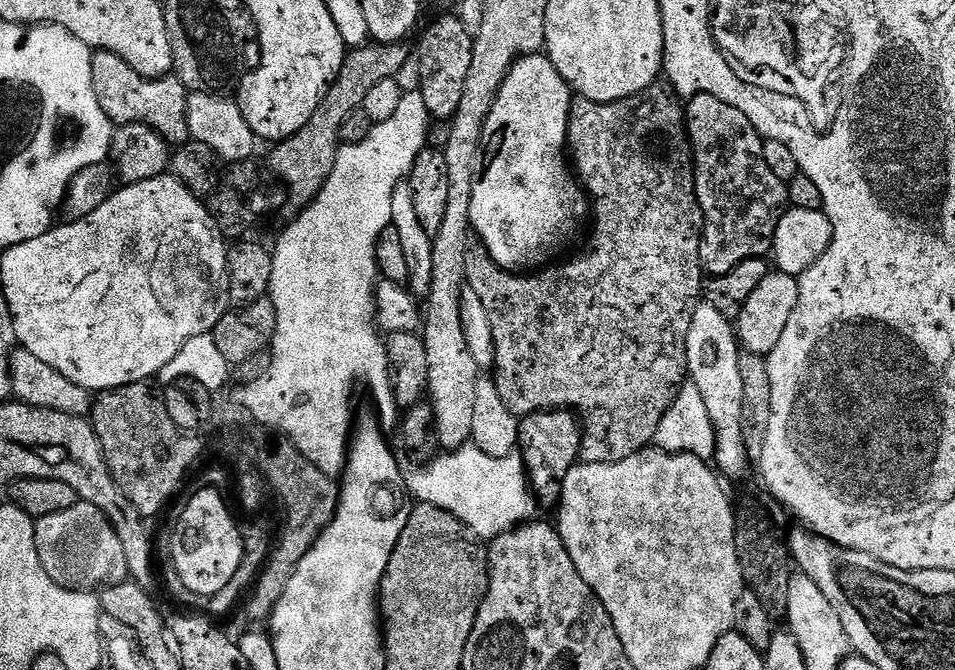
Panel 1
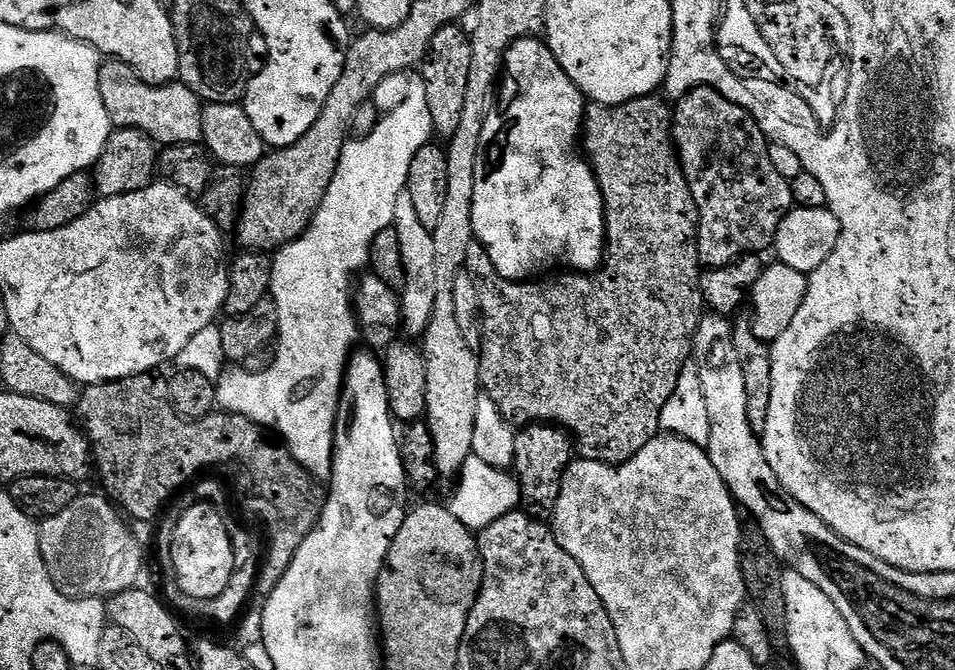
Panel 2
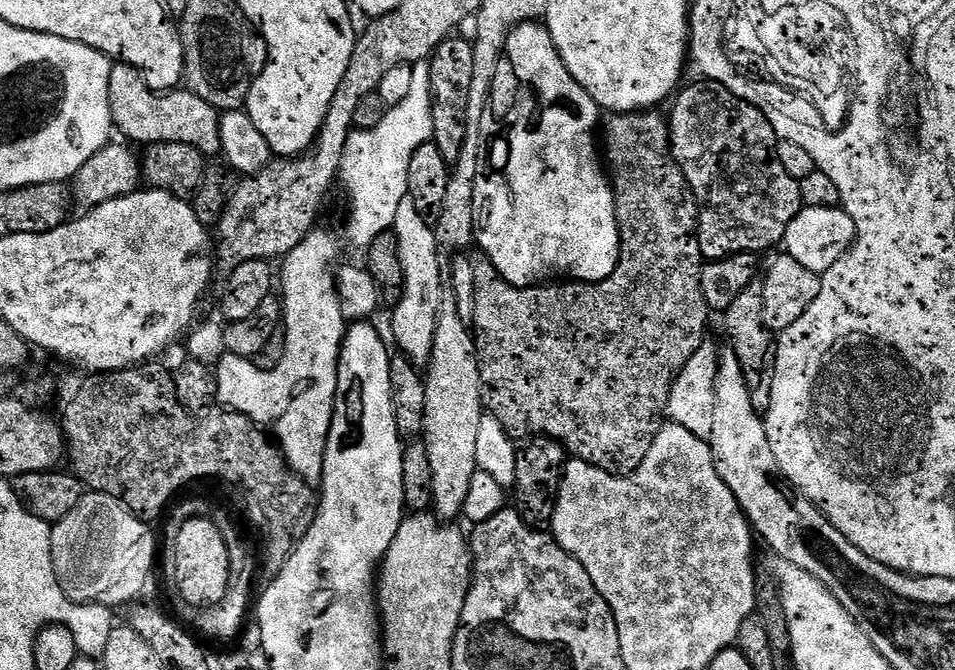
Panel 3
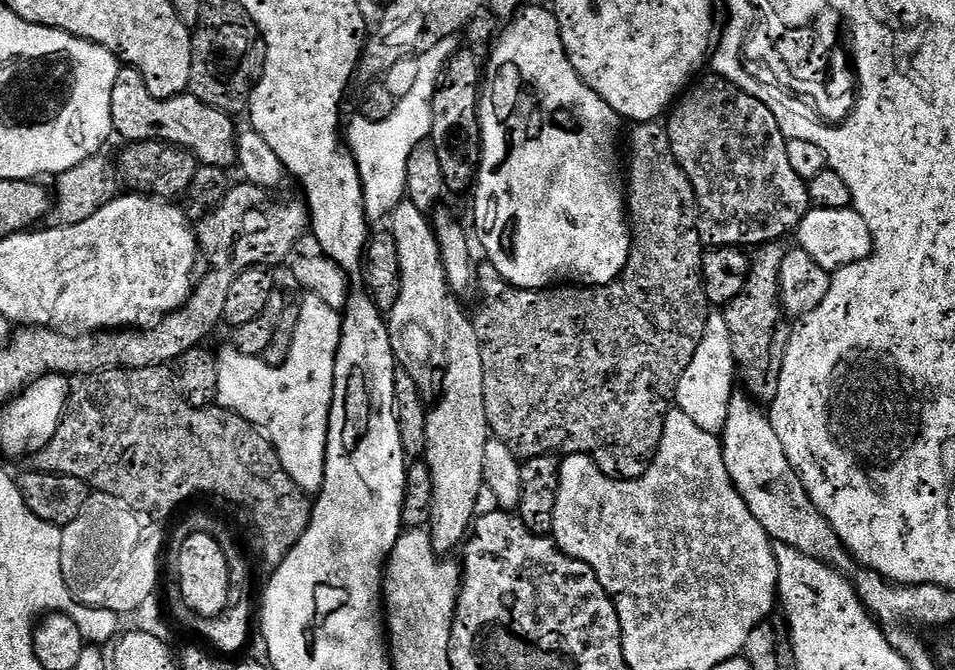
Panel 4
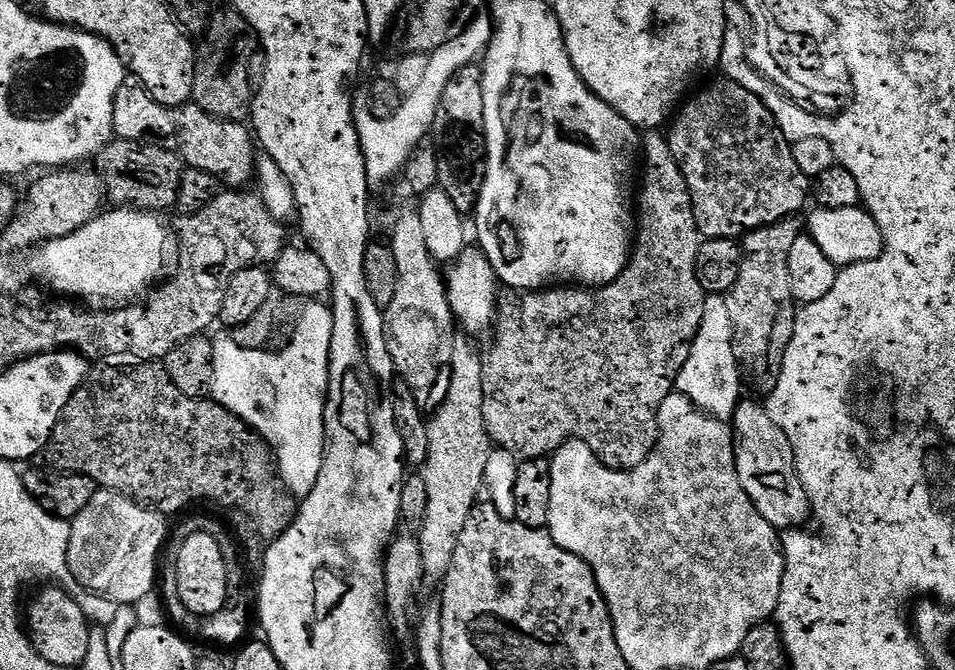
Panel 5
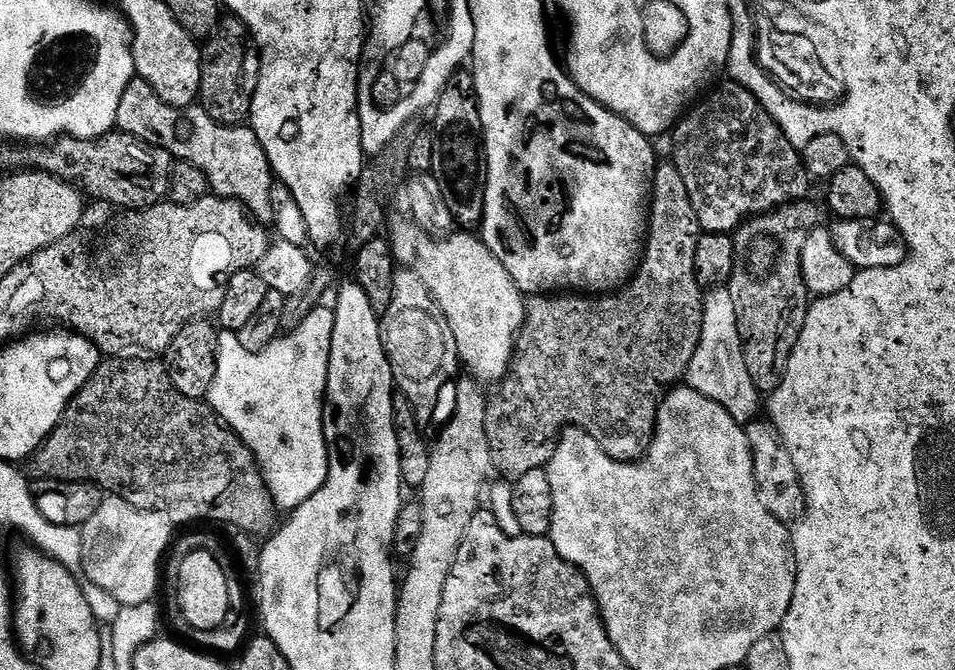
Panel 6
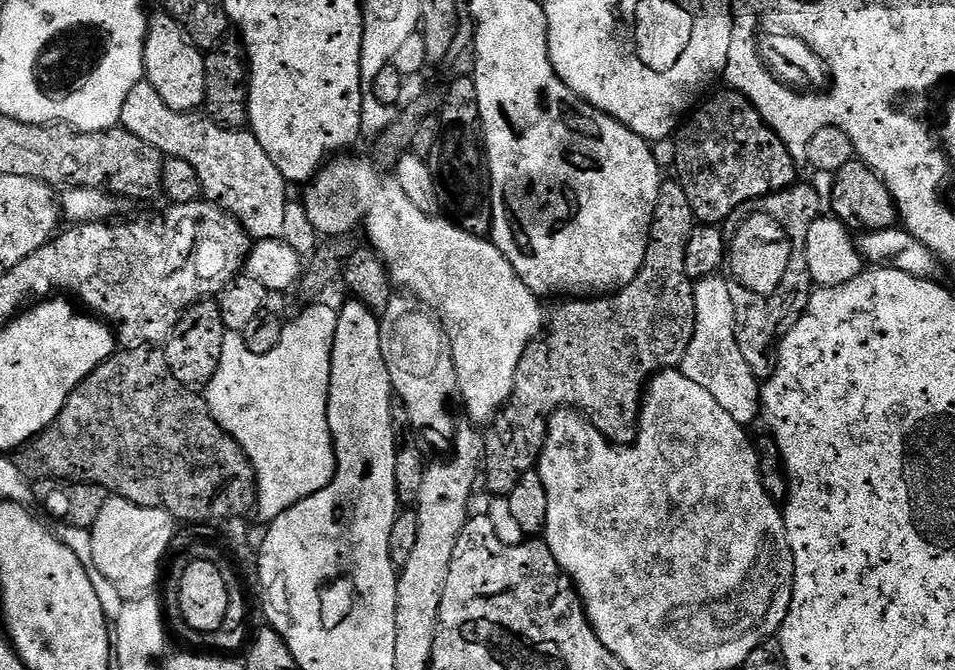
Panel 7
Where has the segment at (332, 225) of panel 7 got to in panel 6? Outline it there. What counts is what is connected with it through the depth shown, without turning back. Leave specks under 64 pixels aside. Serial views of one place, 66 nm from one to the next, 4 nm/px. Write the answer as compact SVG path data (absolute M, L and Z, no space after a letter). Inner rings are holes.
M411 219L396 220L392 224L390 243L392 254L396 257L397 265L410 266L412 271L422 278L426 290L438 302L446 322L450 322L450 330L454 330L454 342L458 346L461 365L466 369L467 375L481 385L495 385L503 380L508 372L516 350L516 338L524 326L526 315L526 296L520 287L506 274L506 266L494 258L494 254L483 239L476 234L460 234L464 236L449 235L447 238L428 236L420 227L412 223Z

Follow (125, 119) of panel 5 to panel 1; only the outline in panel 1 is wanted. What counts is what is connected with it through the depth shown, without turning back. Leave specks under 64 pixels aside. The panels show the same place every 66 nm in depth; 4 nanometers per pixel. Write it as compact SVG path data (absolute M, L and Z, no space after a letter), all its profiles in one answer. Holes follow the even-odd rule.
M97 51L92 57L94 94L113 125L145 124L150 126L170 146L189 143L188 98L189 91L174 74L160 80L147 80L138 74L118 54Z

